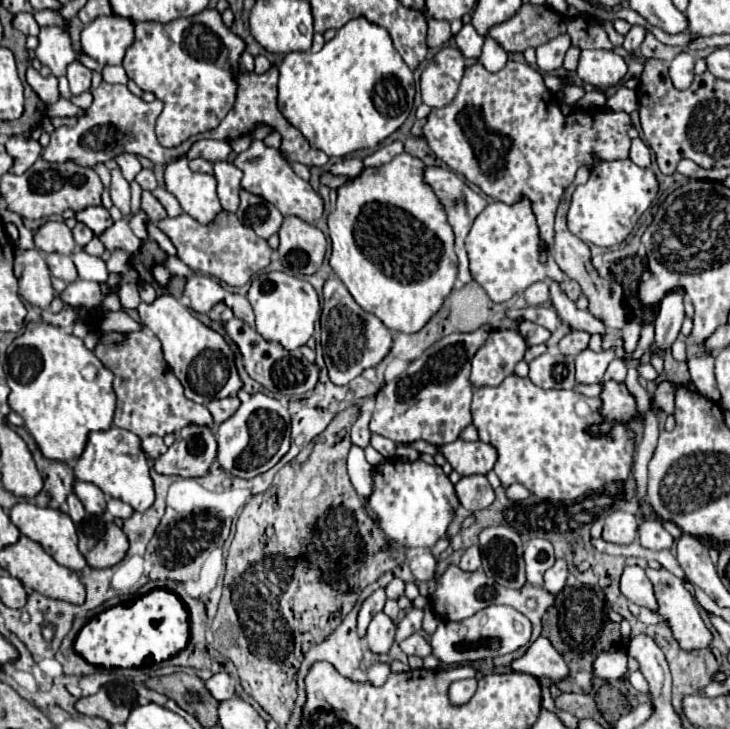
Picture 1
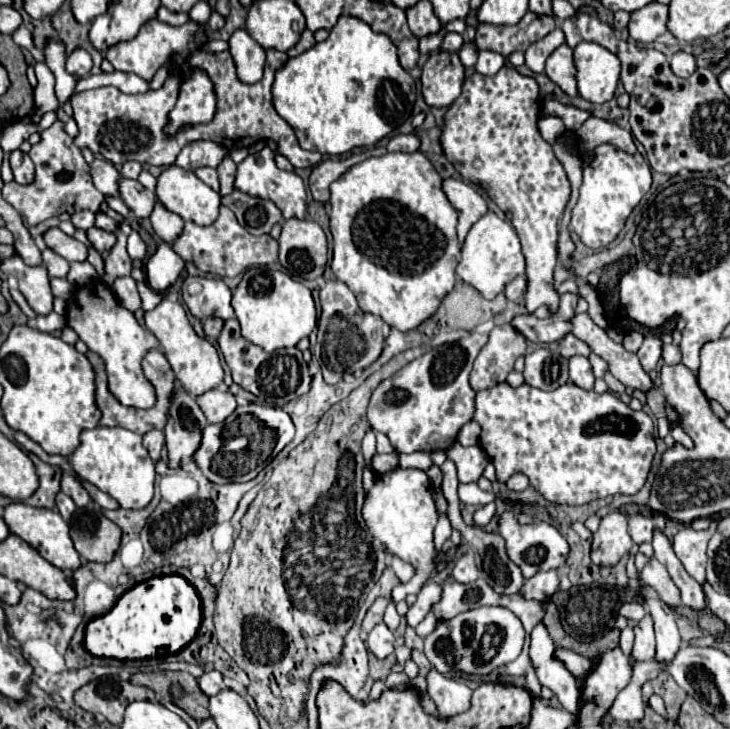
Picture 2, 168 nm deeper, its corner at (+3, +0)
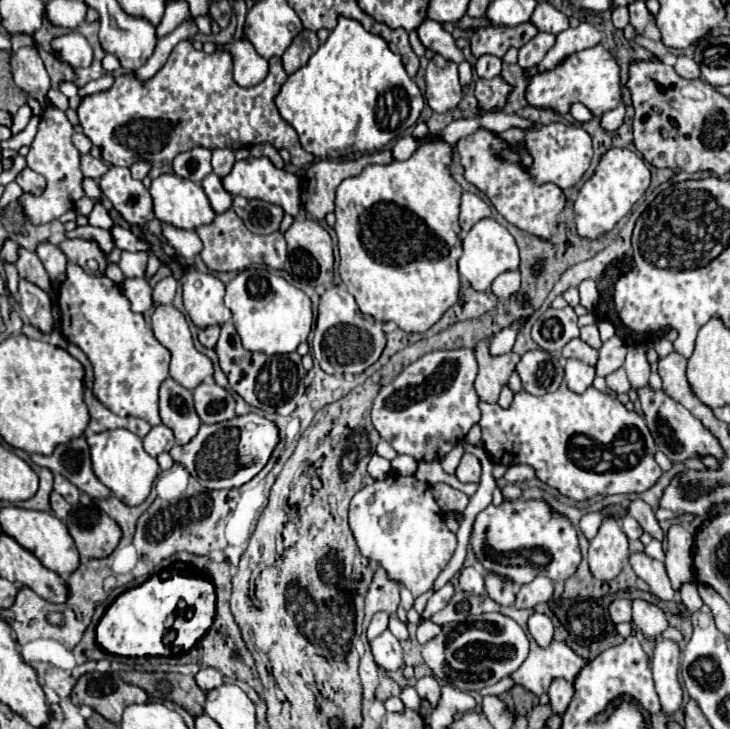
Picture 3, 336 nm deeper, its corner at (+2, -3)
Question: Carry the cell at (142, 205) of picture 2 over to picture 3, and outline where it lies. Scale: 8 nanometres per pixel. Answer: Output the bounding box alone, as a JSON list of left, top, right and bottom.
[99,167,155,227]

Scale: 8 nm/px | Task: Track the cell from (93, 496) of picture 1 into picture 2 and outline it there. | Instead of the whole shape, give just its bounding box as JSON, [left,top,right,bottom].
[60,472,92,508]

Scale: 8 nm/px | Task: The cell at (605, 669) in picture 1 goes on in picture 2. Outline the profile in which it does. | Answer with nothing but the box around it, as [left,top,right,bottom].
[530,624,580,712]

